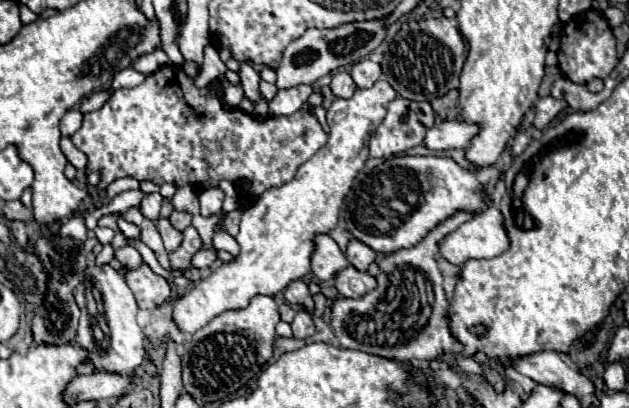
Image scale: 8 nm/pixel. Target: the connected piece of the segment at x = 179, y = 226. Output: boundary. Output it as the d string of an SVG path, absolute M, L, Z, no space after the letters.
M178 210L172 212L172 226L174 226L176 230L184 230L190 222L192 222L192 214L188 214L188 212L178 212Z

